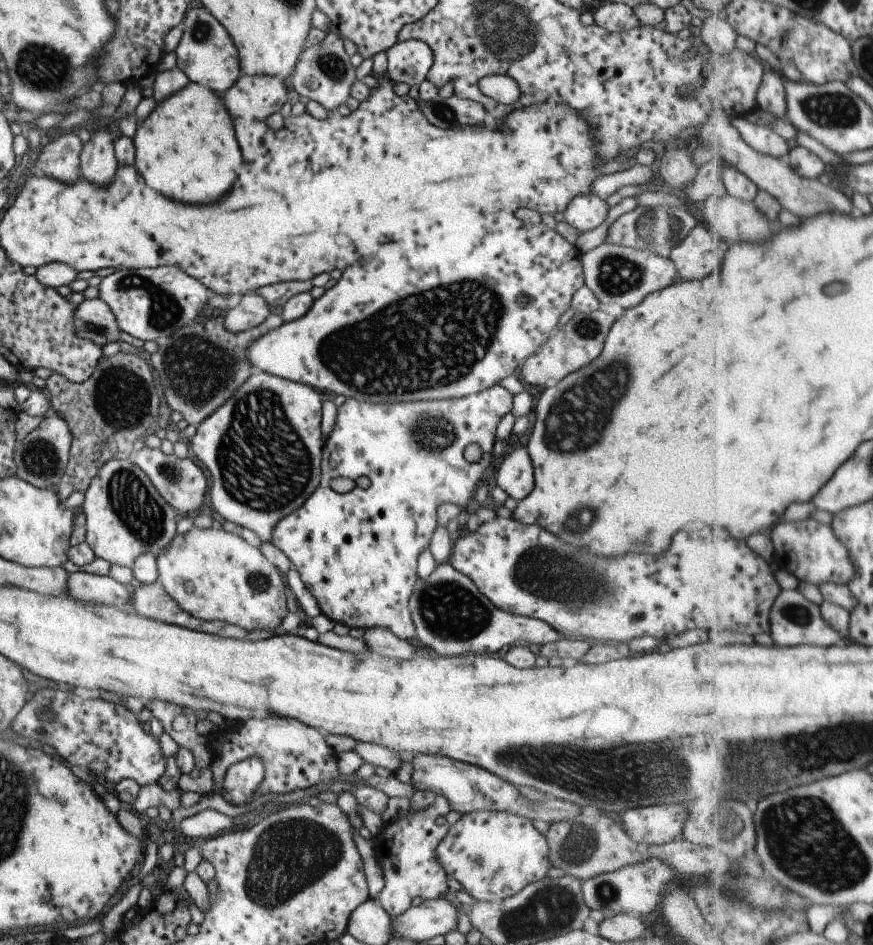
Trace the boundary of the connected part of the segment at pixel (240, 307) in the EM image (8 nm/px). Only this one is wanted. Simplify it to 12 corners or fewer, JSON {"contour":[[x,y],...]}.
{"contour":[[255,291],[243,293],[226,310],[224,327],[234,333],[267,318],[267,306]]}

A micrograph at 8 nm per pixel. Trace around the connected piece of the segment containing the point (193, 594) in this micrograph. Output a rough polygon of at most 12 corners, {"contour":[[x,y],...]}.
{"contour":[[217,525],[174,535],[157,580],[194,618],[273,632],[284,577]]}

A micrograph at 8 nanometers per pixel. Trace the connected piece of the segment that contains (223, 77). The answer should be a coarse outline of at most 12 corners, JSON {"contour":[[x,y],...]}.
{"contour":[[204,8],[186,10],[175,47],[188,80],[225,92],[237,52]]}

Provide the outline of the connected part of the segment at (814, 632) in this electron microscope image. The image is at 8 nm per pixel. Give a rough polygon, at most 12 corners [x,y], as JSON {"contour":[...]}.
{"contour":[[798,588],[770,612],[781,646],[833,646],[841,634]]}

